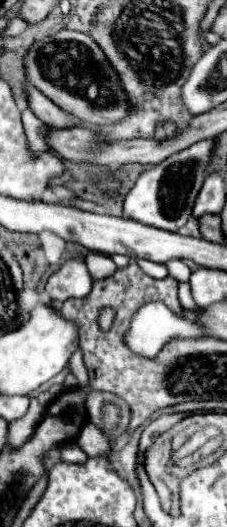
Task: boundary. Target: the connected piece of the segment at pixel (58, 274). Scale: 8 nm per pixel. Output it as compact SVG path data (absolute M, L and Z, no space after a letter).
M65 261L59 271L55 271L45 285L45 293L51 301L67 301L71 297L85 297L91 291L91 275L87 265L81 261Z

